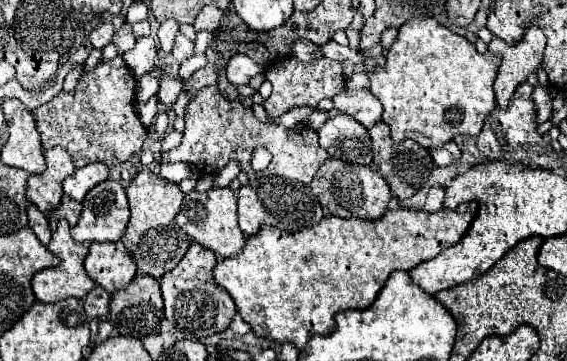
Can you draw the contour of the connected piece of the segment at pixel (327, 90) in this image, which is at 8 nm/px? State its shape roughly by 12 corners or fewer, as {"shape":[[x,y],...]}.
{"shape":[[280,60],[266,72],[274,120],[346,88],[340,62]]}

